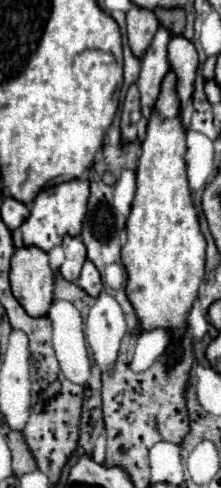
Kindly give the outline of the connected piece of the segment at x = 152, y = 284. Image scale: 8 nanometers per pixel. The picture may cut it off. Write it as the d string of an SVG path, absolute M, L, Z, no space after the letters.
M169 70L161 82L161 94L151 112L147 134L141 146L143 154L137 164L137 192L131 214L127 218L127 242L121 250L121 258L129 276L127 296L139 316L143 330L169 328L177 338L187 326L187 314L197 298L199 284L204 280L205 238L199 230L199 220L185 172L185 128L181 122L181 102L177 96L177 74L173 70Z

